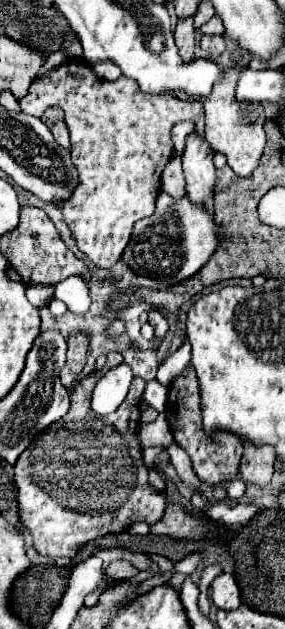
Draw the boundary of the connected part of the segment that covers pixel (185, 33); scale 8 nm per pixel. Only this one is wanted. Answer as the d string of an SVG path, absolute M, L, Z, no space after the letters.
M184 17L178 21L176 31L174 31L174 39L180 49L180 57L184 57L184 61L190 61L194 57L194 43L196 43L194 17Z

